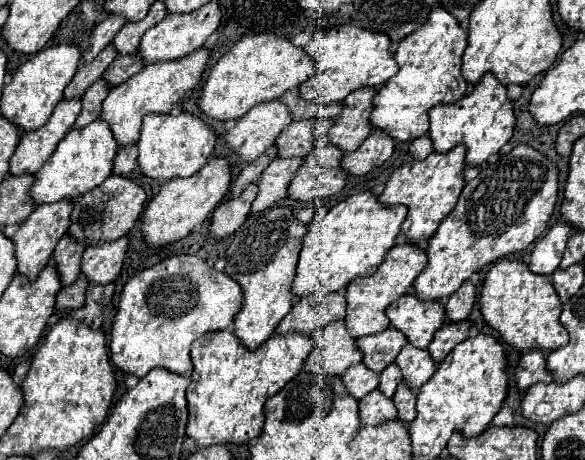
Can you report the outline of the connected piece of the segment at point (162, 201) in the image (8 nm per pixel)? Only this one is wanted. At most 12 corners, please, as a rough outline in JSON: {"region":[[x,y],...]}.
{"region":[[211,157],[163,183],[143,213],[153,247],[185,237],[227,195],[231,163]]}

